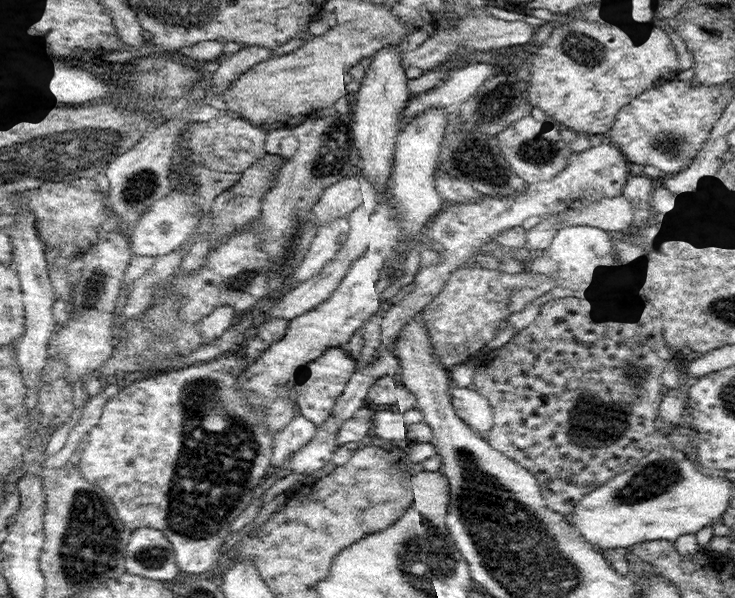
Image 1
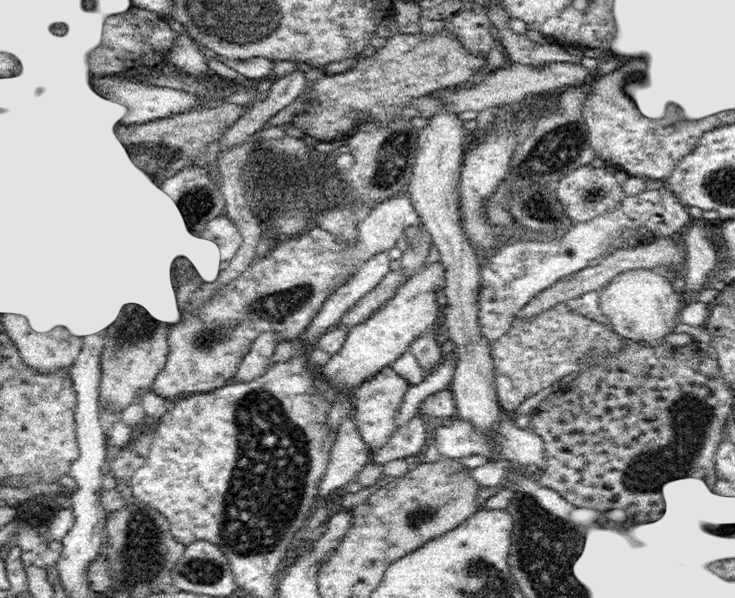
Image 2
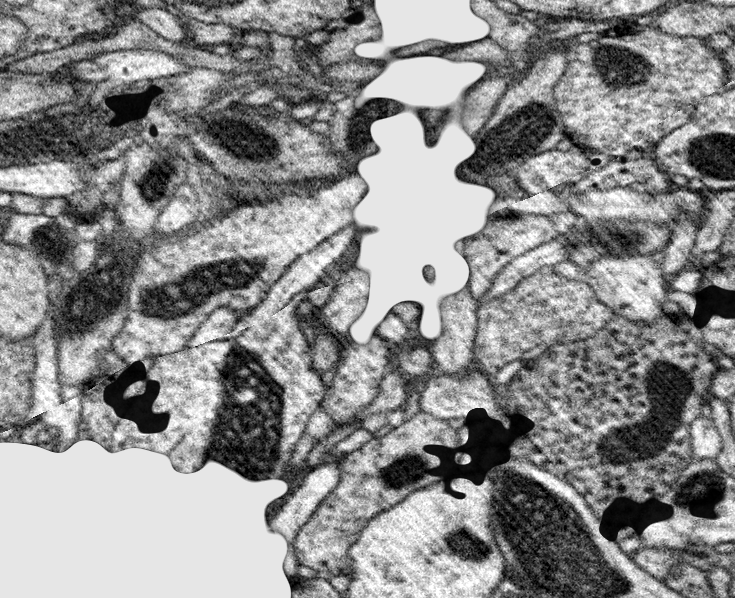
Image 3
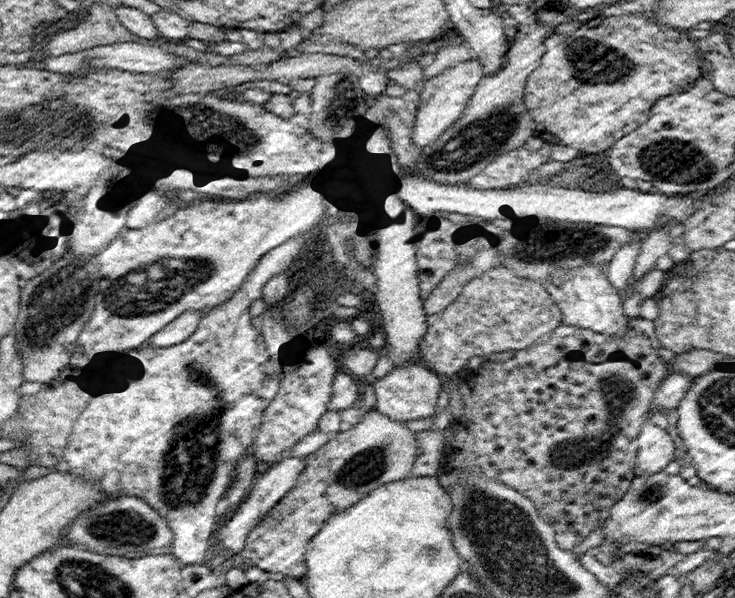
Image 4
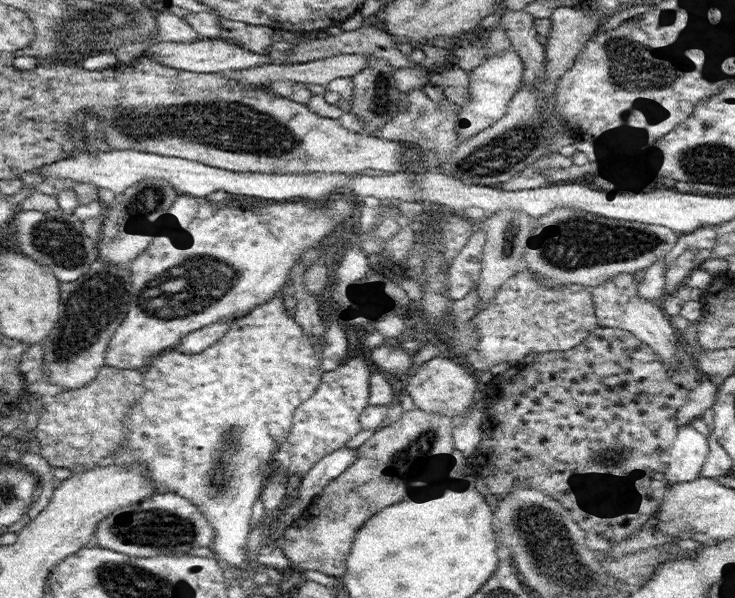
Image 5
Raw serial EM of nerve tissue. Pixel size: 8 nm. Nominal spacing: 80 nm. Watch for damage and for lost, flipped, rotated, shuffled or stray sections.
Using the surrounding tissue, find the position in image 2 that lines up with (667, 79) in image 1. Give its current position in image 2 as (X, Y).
(729, 121)

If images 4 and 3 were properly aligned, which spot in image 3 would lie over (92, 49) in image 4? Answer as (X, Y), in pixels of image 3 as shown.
(121, 54)

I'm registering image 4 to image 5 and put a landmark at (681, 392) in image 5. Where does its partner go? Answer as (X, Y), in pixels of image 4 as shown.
(643, 391)

